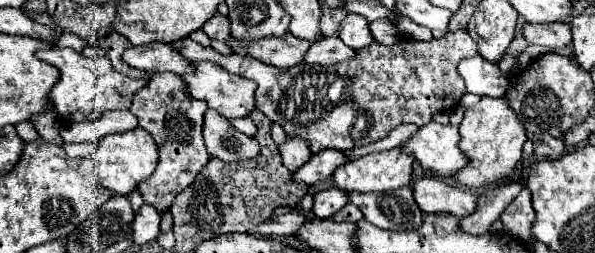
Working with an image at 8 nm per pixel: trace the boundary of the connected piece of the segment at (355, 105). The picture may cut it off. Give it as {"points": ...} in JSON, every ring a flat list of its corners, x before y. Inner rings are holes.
{"points":[[466,30,448,32,444,38,434,38,430,42,420,42,420,40,412,40,412,38,402,38,396,46,382,46,378,42,372,42,370,46,358,50,358,56,354,60,336,64,332,70,328,70,328,66,320,66,320,64,276,68,276,66,264,64,252,56,242,56,242,54,222,56,216,50,204,48,190,38,184,38,182,42,172,42,172,44,178,46,178,50,182,50,182,54,186,54,186,58,190,58,190,60,210,60,210,62,230,70,232,74,254,80,258,84,258,88,256,88,258,110,264,112,264,116,268,116,272,122,280,124,290,138,306,140,312,154,318,154,326,148,336,148,336,150,360,148,360,146,366,146,366,144,386,138,400,124,410,122,416,126,424,126,434,118,434,114,454,110,460,104,460,98,466,94,466,86,464,86,460,74,456,72,456,66,462,58,470,58,470,56,478,54,476,44],[328,72,334,72,338,78,342,78,346,82,350,96,344,102,330,102]]}

